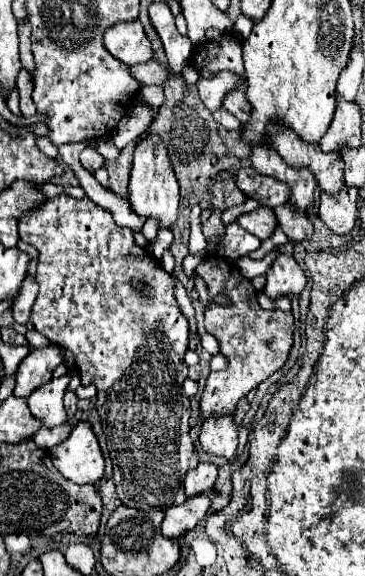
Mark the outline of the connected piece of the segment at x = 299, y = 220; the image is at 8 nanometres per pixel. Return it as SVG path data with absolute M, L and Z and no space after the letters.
M287 203L281 207L275 207L275 215L277 215L279 227L293 243L301 243L301 241L311 239L311 235L313 235L311 221L305 219L305 215L297 215L291 207L287 207Z

